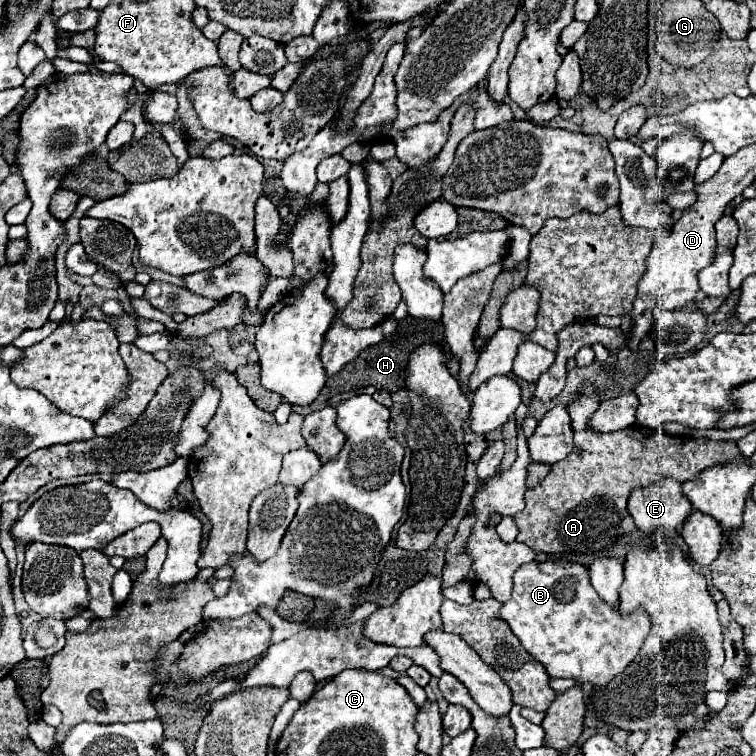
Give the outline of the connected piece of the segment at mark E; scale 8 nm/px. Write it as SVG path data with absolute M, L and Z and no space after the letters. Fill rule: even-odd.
M662 477L660 481L648 485L648 487L638 487L630 493L628 499L628 511L636 523L636 527L642 533L654 533L654 531L664 531L668 535L672 535L676 529L682 527L684 519L692 513L692 505L690 501L684 497L682 493L682 483L676 479L668 479Z

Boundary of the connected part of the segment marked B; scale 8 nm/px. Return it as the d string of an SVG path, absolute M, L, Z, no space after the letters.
M546 559L544 563L532 561L516 569L512 599L502 605L500 617L510 625L522 647L544 665L548 677L568 677L578 681L580 687L588 683L588 697L594 691L602 691L616 675L620 675L632 663L650 633L650 617L646 615L646 611L638 609L624 617L614 605L606 603L594 591L594 587L590 585L588 569L584 565L564 559Z

